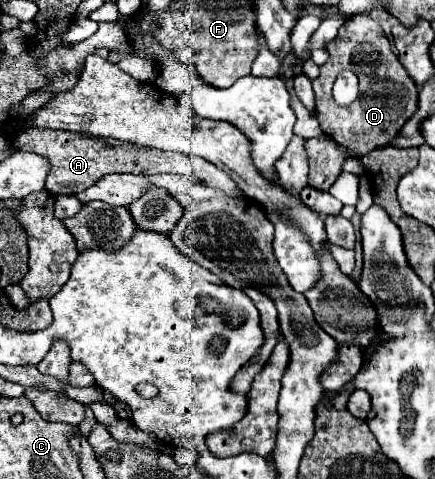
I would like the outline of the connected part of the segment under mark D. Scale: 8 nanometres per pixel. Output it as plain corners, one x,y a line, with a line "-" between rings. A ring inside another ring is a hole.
355,16
339,28
335,42
329,44
329,54
331,58
321,66
321,74
317,76
321,90
315,90
315,116
323,132
361,156
387,146
387,142
397,138
403,124
417,110
419,90
403,70
399,58
393,54
383,30
369,16
-
341,70
351,70
359,76
359,100
347,108
337,106
331,96
333,82

